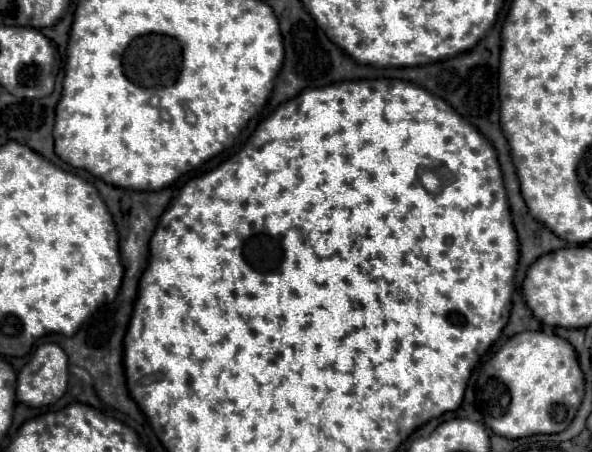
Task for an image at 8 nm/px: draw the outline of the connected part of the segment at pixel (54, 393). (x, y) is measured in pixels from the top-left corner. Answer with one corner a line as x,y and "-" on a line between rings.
43,343
19,371
17,399
29,407
57,403
67,389
67,355
57,343

